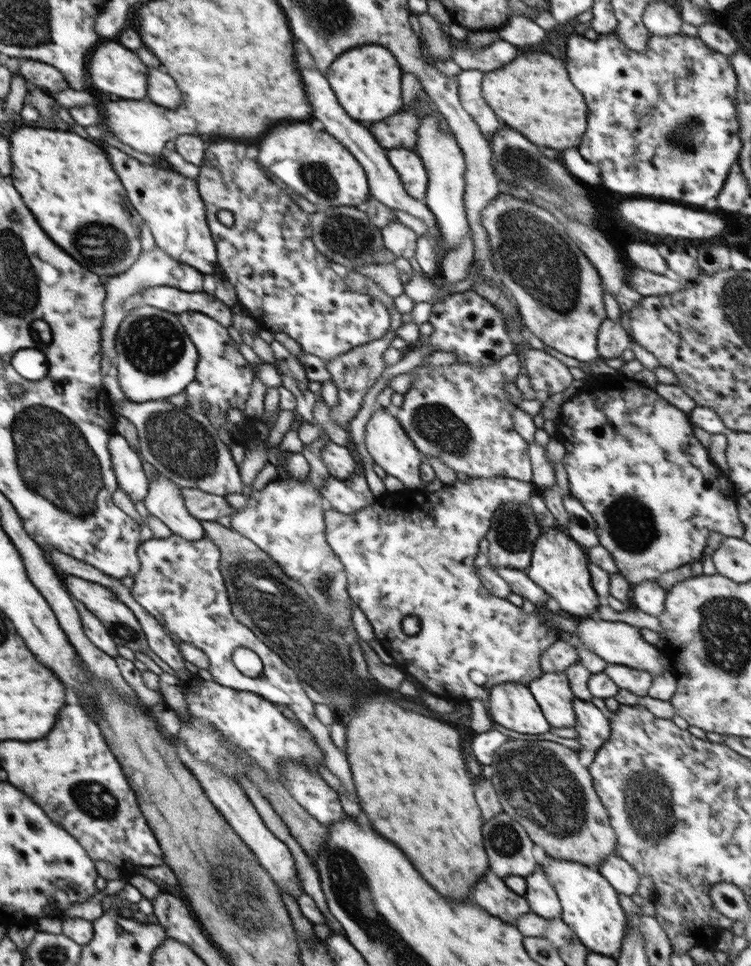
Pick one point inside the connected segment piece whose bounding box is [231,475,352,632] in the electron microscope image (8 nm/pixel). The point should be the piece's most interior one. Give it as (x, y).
(285, 519)

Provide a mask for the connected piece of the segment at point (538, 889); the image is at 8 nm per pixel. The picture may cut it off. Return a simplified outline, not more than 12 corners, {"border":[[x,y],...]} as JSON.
{"border":[[541,865],[523,897],[545,919],[560,917],[560,899]]}

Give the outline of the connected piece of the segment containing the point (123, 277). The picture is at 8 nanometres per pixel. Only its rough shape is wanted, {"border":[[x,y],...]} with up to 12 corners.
{"border":[[156,246],[104,279],[101,352],[112,371],[122,303],[142,289],[202,292],[203,273]]}

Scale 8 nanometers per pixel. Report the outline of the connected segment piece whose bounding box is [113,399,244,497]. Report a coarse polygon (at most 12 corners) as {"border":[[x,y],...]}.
{"border":[[125,399],[140,457],[181,488],[244,485],[218,430],[167,399]]}

